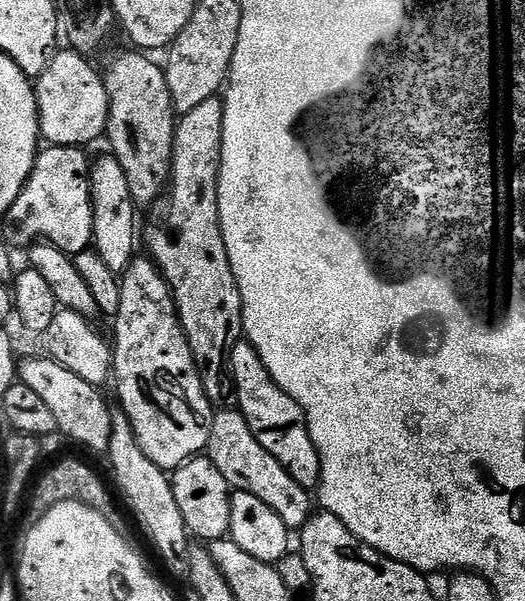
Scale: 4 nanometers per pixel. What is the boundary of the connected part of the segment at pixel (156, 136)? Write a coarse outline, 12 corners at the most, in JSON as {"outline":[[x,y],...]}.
{"outline":[[139,50],[102,73],[105,140],[136,205],[159,199],[177,113]]}

